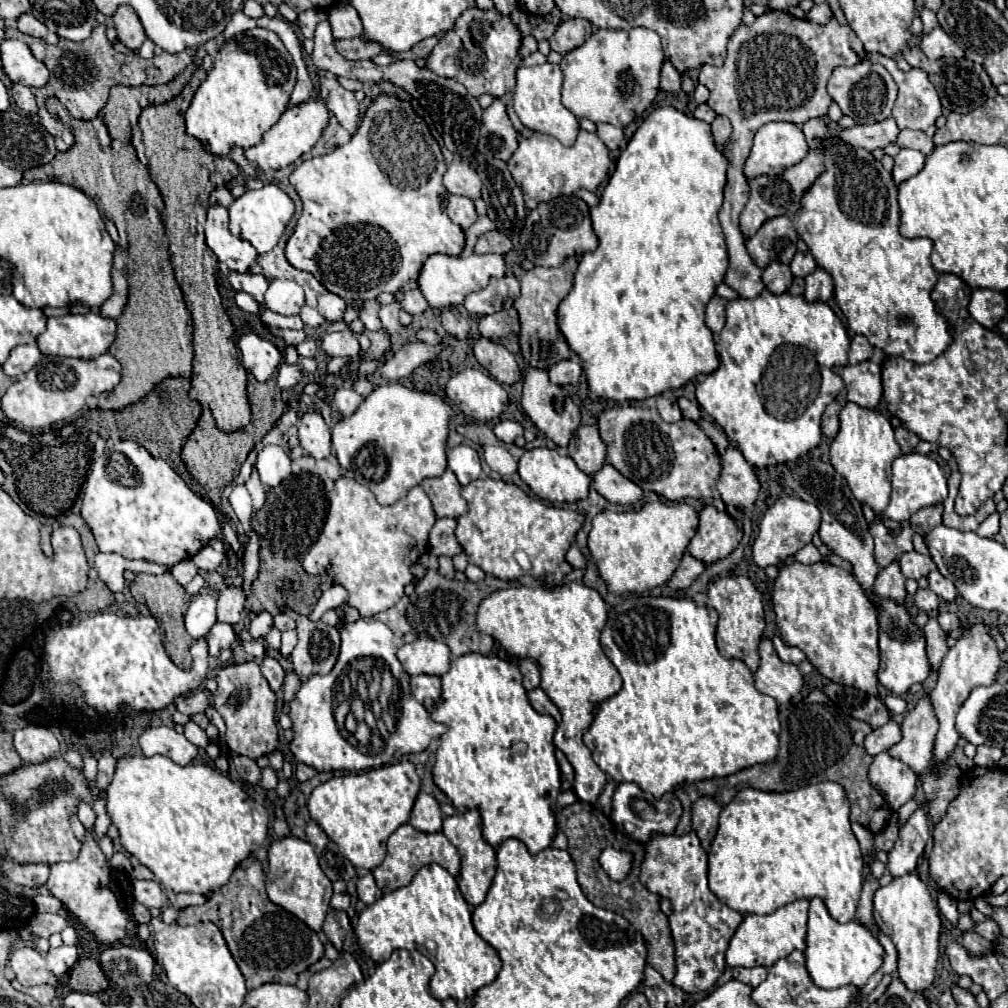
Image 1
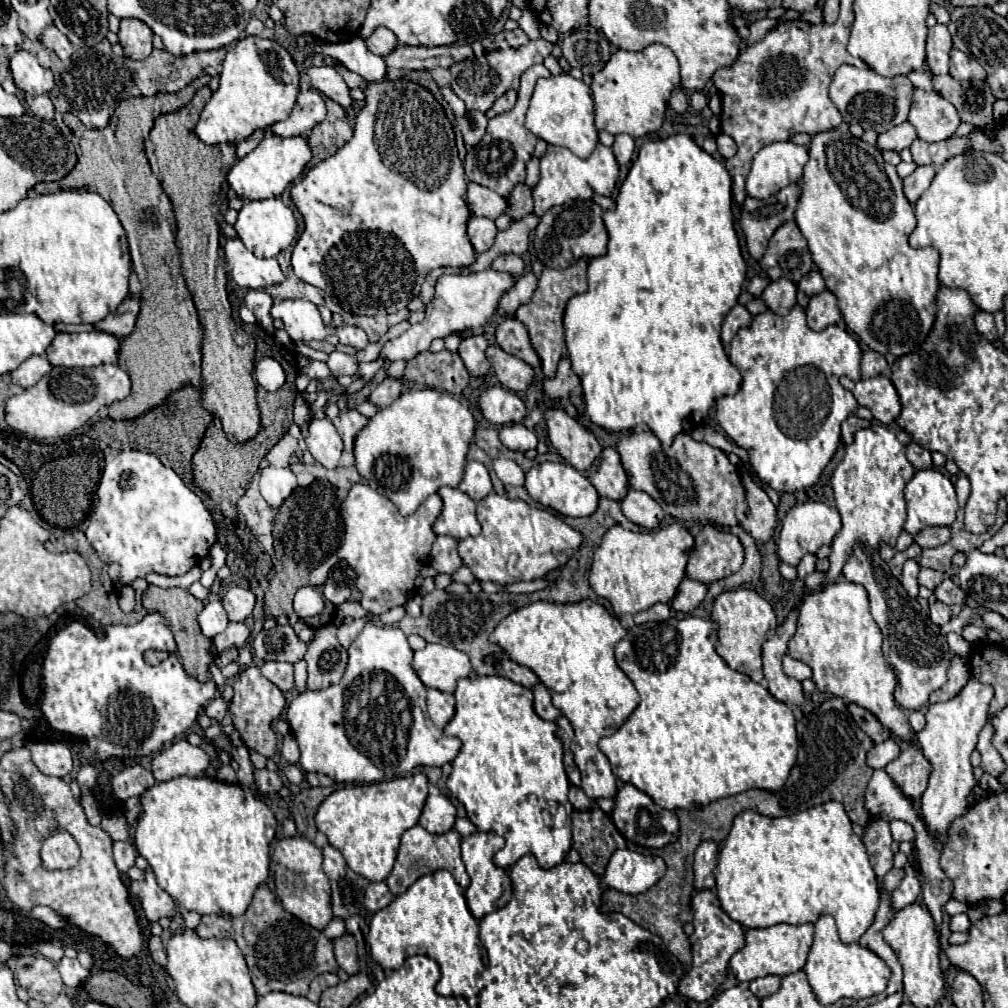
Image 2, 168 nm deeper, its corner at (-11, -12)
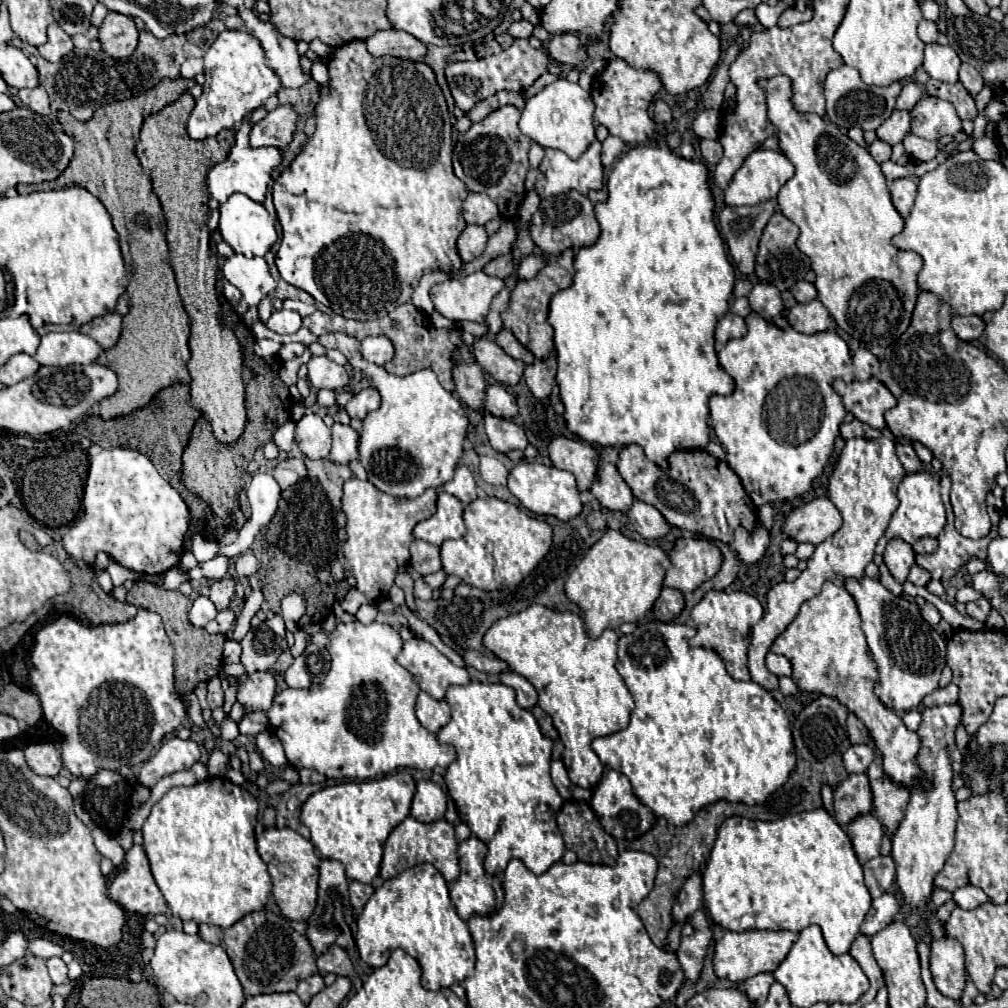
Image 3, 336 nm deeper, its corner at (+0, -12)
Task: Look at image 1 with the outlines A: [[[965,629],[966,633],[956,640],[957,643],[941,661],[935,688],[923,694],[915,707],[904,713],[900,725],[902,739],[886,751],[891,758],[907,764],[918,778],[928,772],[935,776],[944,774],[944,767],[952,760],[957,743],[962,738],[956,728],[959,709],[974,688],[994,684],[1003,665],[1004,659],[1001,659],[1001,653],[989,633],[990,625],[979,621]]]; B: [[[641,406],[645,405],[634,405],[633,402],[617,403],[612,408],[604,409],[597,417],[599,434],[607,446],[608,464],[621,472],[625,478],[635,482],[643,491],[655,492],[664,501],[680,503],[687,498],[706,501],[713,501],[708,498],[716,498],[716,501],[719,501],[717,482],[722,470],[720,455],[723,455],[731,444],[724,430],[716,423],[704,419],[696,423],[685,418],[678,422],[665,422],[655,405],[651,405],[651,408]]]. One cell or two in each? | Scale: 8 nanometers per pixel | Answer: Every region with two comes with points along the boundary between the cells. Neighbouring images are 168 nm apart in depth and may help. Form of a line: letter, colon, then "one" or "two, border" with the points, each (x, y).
A: two, border (927, 693), (933, 715), (938, 723), (933, 741), (929, 771)
B: two, border (696, 423), (709, 439), (720, 454)

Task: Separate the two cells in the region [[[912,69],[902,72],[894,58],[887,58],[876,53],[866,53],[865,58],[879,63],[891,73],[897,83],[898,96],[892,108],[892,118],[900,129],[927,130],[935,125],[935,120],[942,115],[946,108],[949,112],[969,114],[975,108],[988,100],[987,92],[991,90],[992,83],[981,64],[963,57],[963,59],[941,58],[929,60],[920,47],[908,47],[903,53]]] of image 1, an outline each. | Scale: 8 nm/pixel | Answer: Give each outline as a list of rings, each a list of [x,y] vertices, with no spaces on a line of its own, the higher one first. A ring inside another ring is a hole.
[[[908,47],[903,53],[903,58],[907,60],[912,68],[919,68],[929,76],[931,83],[939,93],[943,109],[949,112],[969,114],[975,108],[980,108],[981,104],[988,100],[987,92],[991,90],[992,83],[981,64],[963,57],[963,59],[941,58],[940,60],[929,60],[920,47]]]
[[[866,53],[865,58],[883,65],[897,83],[898,96],[892,108],[892,118],[895,119],[900,129],[925,131],[933,124],[935,125],[935,120],[942,115],[944,109],[937,89],[934,88],[929,76],[924,71],[919,68],[912,68],[907,72],[902,72],[894,58],[887,58],[876,53]]]

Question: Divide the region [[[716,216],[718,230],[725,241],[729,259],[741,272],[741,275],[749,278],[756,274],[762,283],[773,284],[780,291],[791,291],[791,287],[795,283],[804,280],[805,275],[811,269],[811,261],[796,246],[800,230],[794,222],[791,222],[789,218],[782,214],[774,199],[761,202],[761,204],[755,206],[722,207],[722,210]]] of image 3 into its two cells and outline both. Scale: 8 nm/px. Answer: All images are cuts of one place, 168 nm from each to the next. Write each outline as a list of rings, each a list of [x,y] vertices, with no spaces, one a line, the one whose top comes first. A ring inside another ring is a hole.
[[[774,199],[761,202],[755,206],[727,206],[722,207],[722,210],[716,214],[718,230],[720,236],[725,241],[729,259],[737,267],[741,275],[746,278],[752,277],[755,274],[756,254],[758,245],[765,225],[768,224],[771,215],[777,208],[777,203]]]
[[[778,209],[765,225],[756,254],[755,274],[762,283],[773,284],[780,291],[791,291],[795,283],[804,280],[811,269],[811,261],[796,246],[799,228]]]

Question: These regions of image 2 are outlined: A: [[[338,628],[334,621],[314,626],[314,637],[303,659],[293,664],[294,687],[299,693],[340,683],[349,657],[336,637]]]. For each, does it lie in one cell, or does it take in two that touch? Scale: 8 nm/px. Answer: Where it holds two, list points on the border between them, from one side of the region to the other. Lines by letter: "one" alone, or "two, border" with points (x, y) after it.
A: two, border (304, 659), (306, 674), (307, 689)

